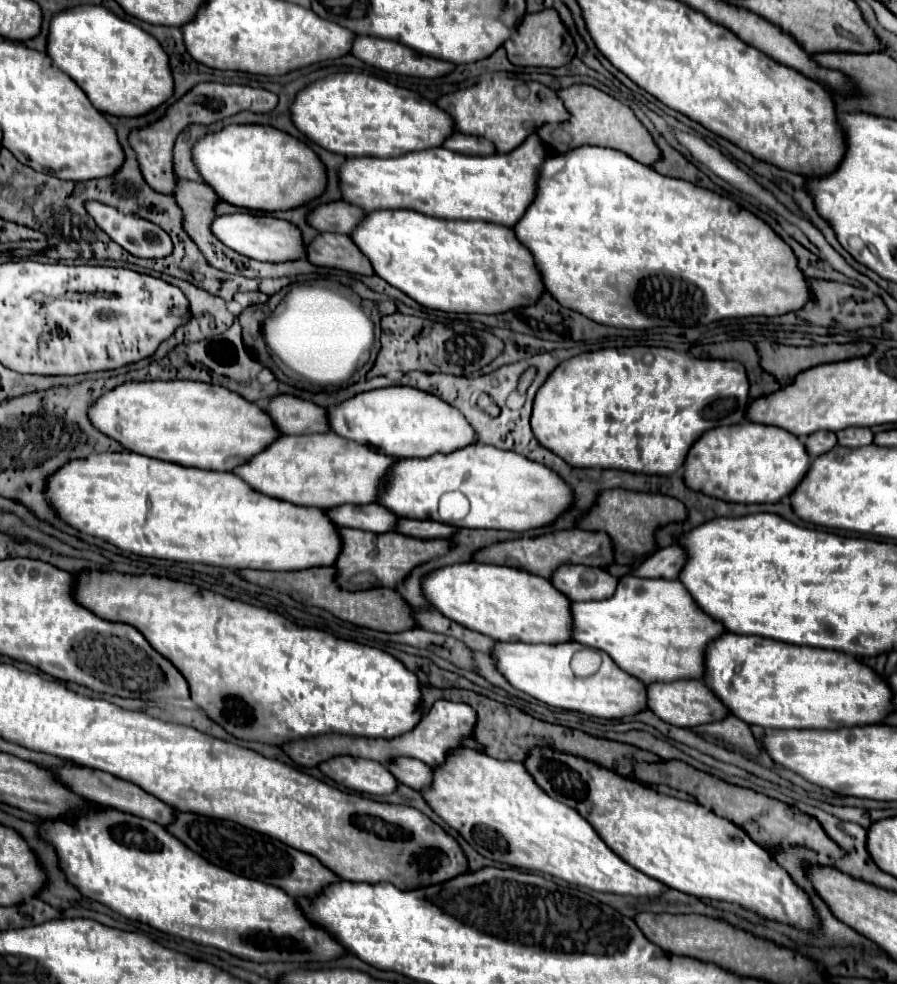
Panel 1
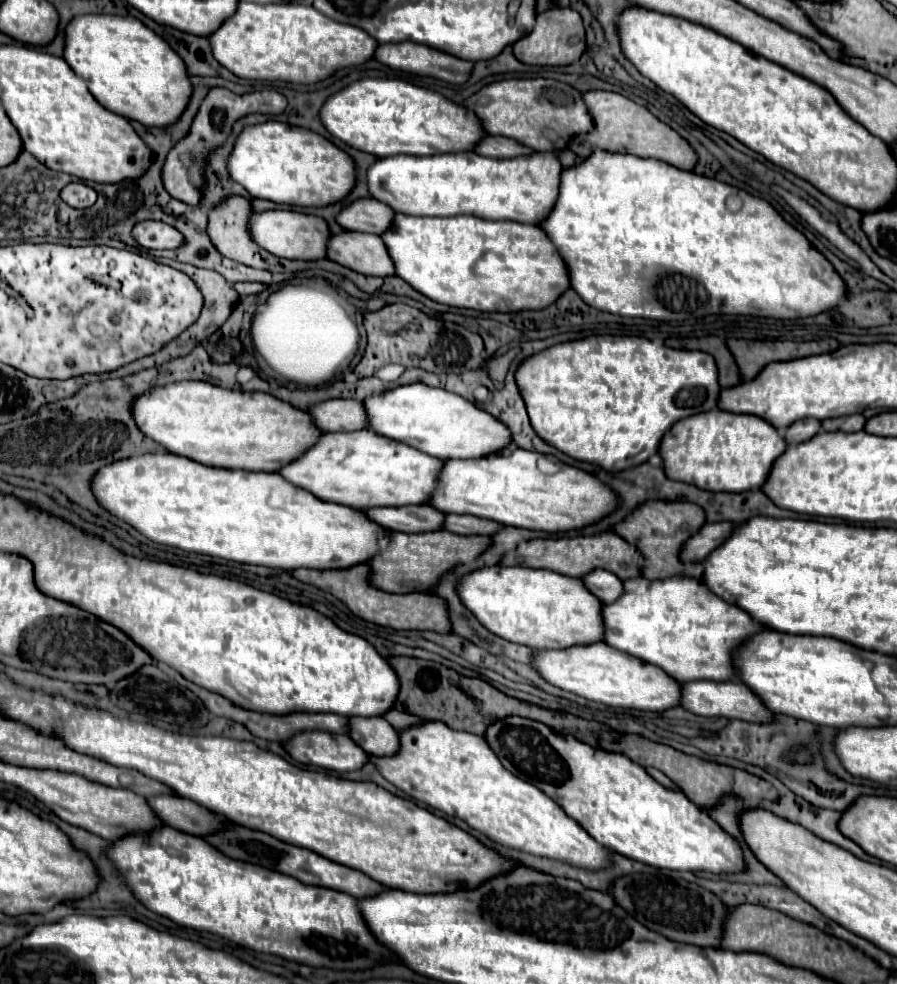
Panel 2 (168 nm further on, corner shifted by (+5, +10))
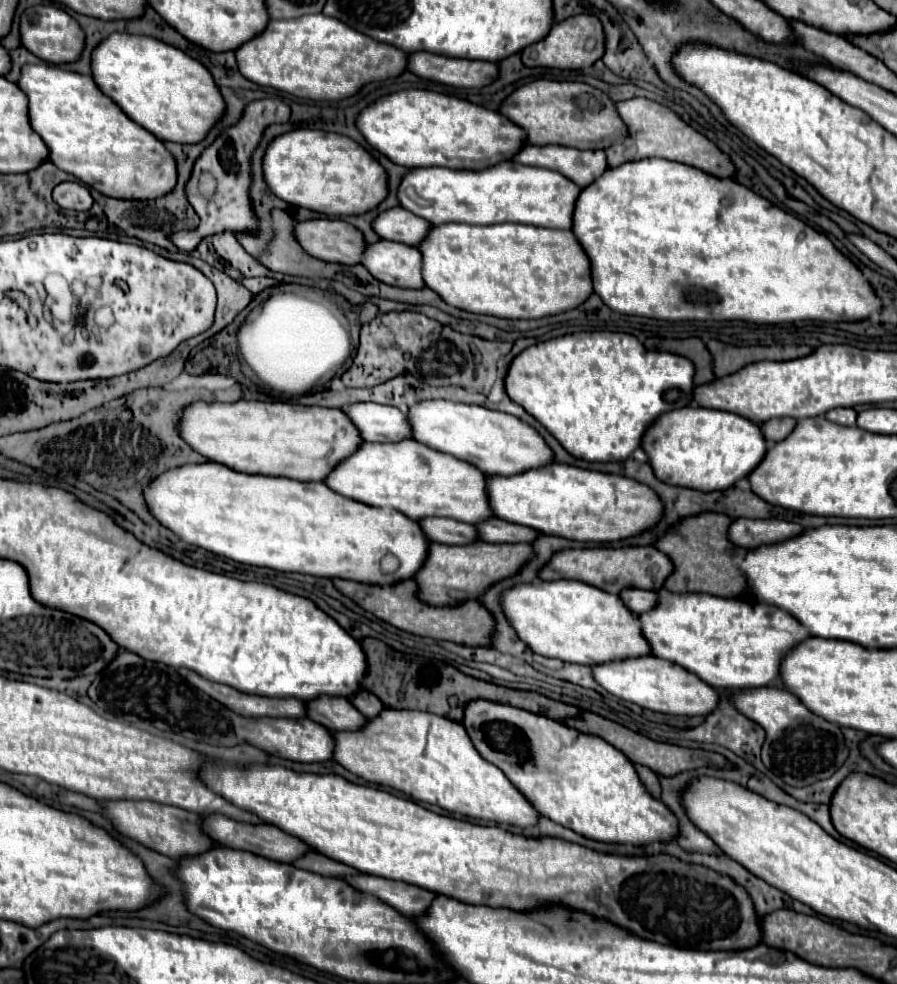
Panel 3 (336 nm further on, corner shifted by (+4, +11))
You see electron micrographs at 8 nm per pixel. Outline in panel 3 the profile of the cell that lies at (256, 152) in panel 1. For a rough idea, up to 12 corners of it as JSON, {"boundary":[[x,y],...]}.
{"boundary":[[276,137],[264,175],[280,199],[364,215],[386,169],[350,137]]}

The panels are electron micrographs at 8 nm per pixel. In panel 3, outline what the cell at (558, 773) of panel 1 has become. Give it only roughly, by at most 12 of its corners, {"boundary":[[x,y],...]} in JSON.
{"boundary":[[478,699],[462,725],[542,817],[588,839],[678,821],[596,735]]}

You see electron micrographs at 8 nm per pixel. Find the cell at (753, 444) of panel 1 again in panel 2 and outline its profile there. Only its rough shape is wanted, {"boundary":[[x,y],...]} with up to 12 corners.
{"boundary":[[725,410],[679,420],[665,474],[711,492],[767,482],[785,438]]}

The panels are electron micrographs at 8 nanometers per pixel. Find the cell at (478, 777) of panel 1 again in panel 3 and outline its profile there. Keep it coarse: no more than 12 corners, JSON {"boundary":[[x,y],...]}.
{"boundary":[[446,717],[332,731],[350,773],[482,821],[538,811]]}

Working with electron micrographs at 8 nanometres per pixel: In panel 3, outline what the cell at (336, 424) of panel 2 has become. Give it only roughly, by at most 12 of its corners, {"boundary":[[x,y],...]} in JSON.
{"boundary":[[354,403],[346,413],[364,441],[412,439],[406,411]]}

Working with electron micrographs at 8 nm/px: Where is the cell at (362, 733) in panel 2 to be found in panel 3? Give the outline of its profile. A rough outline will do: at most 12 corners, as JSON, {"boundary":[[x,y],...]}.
{"boundary":[[314,699],[306,717],[330,731],[354,731],[366,717],[346,699]]}

